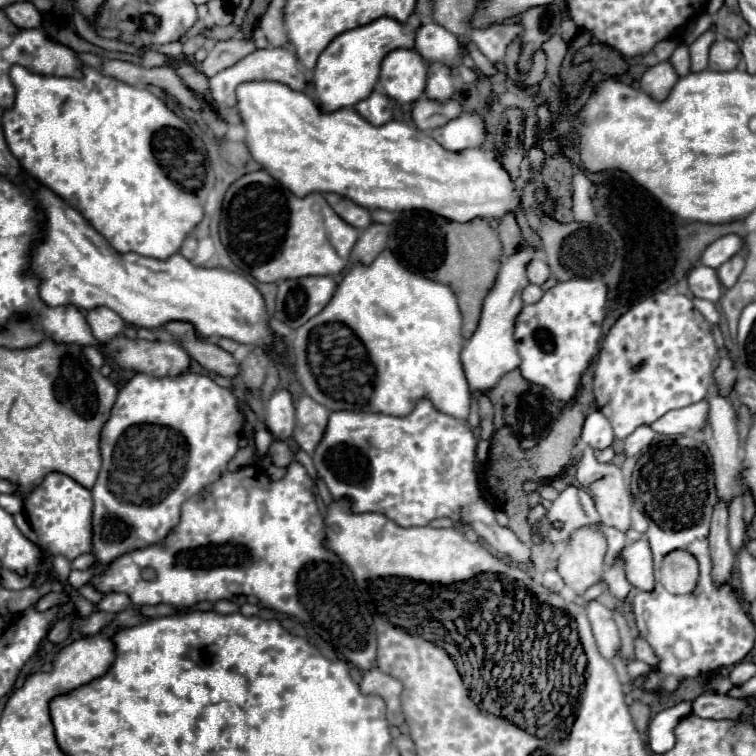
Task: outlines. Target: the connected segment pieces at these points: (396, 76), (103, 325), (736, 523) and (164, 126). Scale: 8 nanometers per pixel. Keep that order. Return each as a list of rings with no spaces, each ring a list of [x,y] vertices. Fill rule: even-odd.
[[[394,50],[382,62],[380,86],[398,104],[414,104],[426,86],[426,62],[416,50]]]
[[[98,306],[94,310],[88,310],[86,312],[86,320],[92,326],[94,336],[100,342],[108,342],[114,336],[122,334],[122,330],[124,330],[124,320],[114,310],[110,310],[110,308]]]
[[[744,494],[736,496],[730,504],[730,516],[728,516],[728,530],[730,530],[730,536],[728,536],[728,544],[734,552],[734,556],[738,556],[738,552],[742,550],[744,542],[746,542],[746,524],[742,520],[742,510],[744,510],[744,504],[742,504],[742,498]]]
[[[14,66],[10,76],[12,76],[12,82],[14,82],[14,88],[18,90],[18,96],[16,96],[14,108],[4,112],[2,128],[4,128],[4,136],[6,136],[6,142],[8,142],[8,148],[18,158],[22,168],[32,178],[36,178],[42,186],[46,186],[54,194],[58,194],[68,206],[78,210],[88,220],[88,224],[92,228],[96,228],[110,242],[110,246],[116,248],[118,252],[138,252],[140,256],[150,256],[150,258],[160,258],[160,260],[166,260],[166,256],[176,254],[180,250],[184,238],[202,220],[206,196],[214,188],[214,170],[212,170],[212,166],[208,162],[206,146],[190,130],[190,126],[184,120],[180,120],[172,110],[168,110],[168,106],[160,98],[156,98],[152,92],[148,92],[146,88],[136,88],[136,86],[130,86],[130,84],[122,84],[120,80],[114,80],[110,76],[102,76],[98,70],[94,70],[90,66],[84,68],[84,78],[80,78],[80,80],[34,74],[30,70],[22,68],[22,66]]]

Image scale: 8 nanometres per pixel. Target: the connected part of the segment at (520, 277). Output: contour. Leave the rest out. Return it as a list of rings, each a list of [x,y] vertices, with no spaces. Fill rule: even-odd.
[[[522,244],[514,254],[506,256],[502,260],[496,282],[484,300],[478,330],[474,332],[474,336],[470,340],[466,340],[466,344],[462,348],[462,366],[464,366],[468,384],[474,394],[490,390],[506,372],[520,366],[520,356],[518,356],[516,340],[514,340],[514,324],[516,324],[518,314],[524,308],[522,290],[530,284],[528,276],[526,276],[526,266],[532,262],[534,256],[536,256],[536,250],[528,244]]]

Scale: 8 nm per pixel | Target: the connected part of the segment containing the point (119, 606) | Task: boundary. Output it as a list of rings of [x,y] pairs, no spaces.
[[[112,592],[112,594],[106,594],[98,604],[96,604],[96,610],[98,612],[120,612],[120,610],[124,610],[124,608],[128,608],[130,606],[130,598],[126,596],[126,594],[116,594],[116,592]]]

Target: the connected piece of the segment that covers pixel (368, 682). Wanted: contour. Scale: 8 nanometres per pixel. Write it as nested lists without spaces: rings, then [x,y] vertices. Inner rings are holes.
[[[378,668],[366,672],[362,676],[362,682],[360,682],[360,690],[364,694],[376,694],[380,696],[384,702],[386,702],[386,712],[390,714],[390,718],[398,718],[400,716],[400,694],[402,694],[402,684],[380,672]]]

